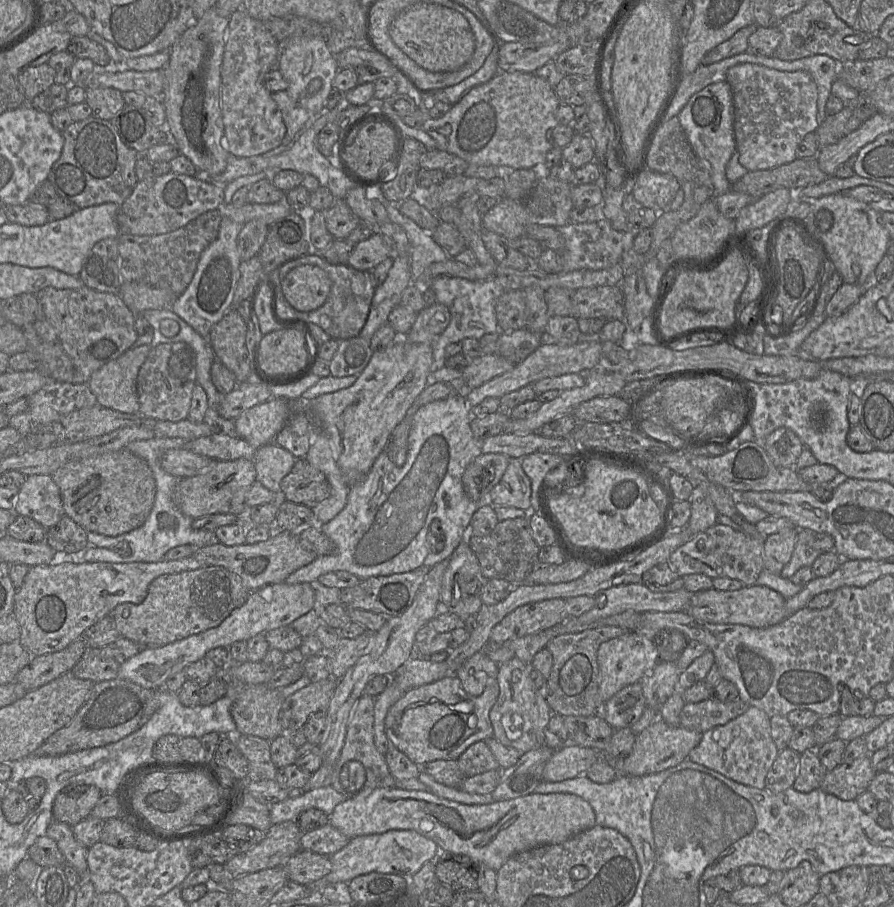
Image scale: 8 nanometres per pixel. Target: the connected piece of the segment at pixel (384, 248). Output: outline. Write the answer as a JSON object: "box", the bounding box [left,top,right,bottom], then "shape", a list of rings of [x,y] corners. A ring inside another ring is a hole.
{"box":[347,232,392,271],"shape":[[[376,232],[367,240],[355,245],[347,264],[360,271],[371,271],[388,257],[392,257],[390,243]]]}

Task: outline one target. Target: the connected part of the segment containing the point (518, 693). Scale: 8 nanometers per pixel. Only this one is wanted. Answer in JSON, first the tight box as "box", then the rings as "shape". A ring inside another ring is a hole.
{"box":[489,656,553,754],"shape":[[[515,656],[499,665],[496,680],[499,685],[499,695],[489,712],[493,737],[522,754],[545,745],[545,729],[553,712],[543,691],[536,688],[530,679],[527,665]]]}

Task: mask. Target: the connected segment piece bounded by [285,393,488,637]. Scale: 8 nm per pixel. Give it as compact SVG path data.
M456 393L420 407L412 418L405 464L395 465L383 451L366 476L349 487L345 507L336 517L320 526L320 531L335 544L335 552L317 556L314 561L294 571L285 580L289 584L314 584L315 602L312 609L290 624L302 637L315 634L320 615L326 606L341 603L341 589L315 584L321 575L334 571L347 571L360 579L367 579L415 570L423 565L430 553L426 537L431 523L436 519L441 522L446 536L446 548L441 554L442 561L448 560L455 548L467 540L473 514L488 504L488 496L472 500L463 488L462 476L467 466L482 454L482 440L477 439L472 433L471 418L472 407L464 396Z

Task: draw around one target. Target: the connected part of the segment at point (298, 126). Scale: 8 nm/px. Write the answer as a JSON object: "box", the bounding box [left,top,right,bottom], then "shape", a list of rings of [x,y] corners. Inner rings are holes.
{"box":[271,91,317,145],"shape":[[[287,91],[271,93],[271,96],[281,111],[283,122],[286,126],[286,134],[282,140],[283,145],[291,145],[299,133],[317,115],[298,106],[289,96]]]}

